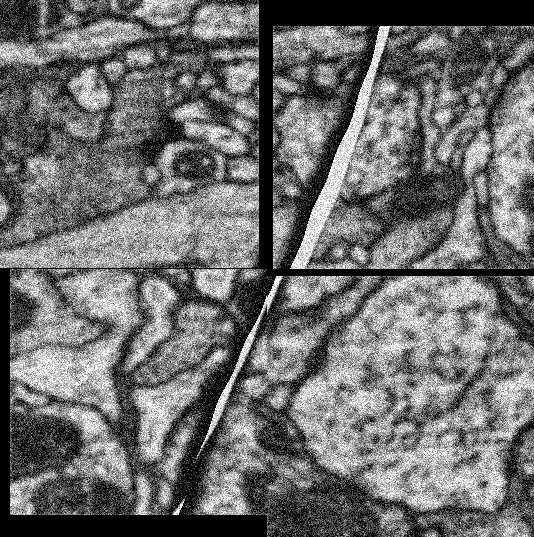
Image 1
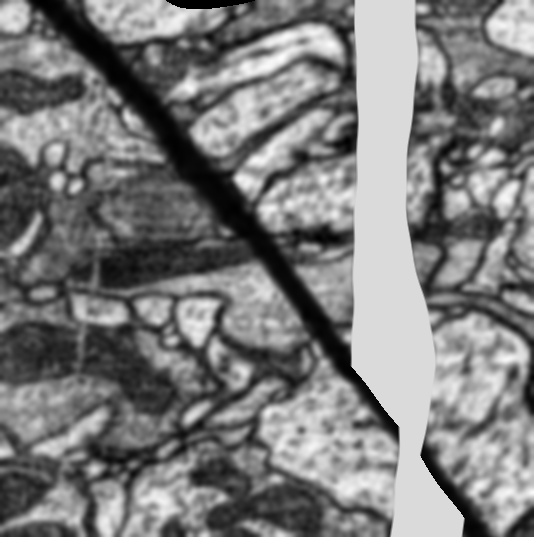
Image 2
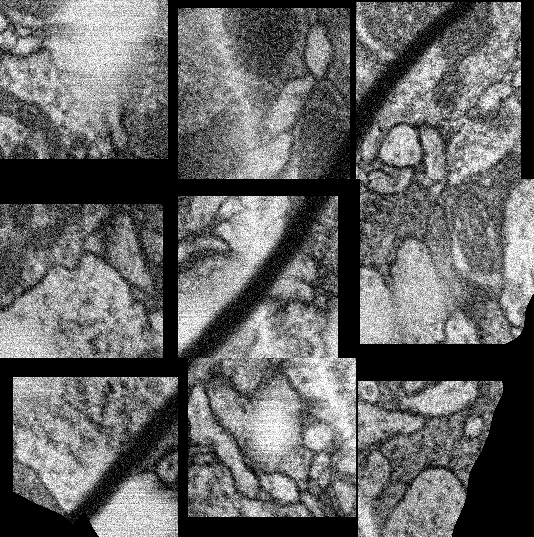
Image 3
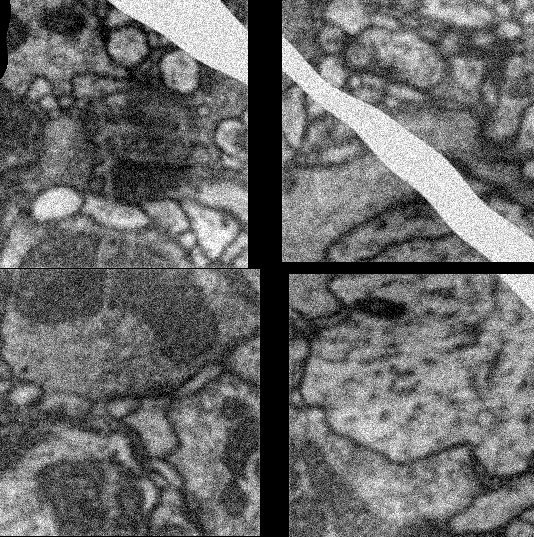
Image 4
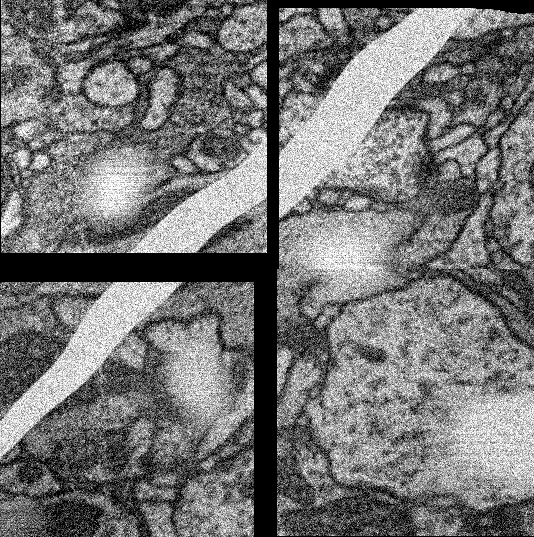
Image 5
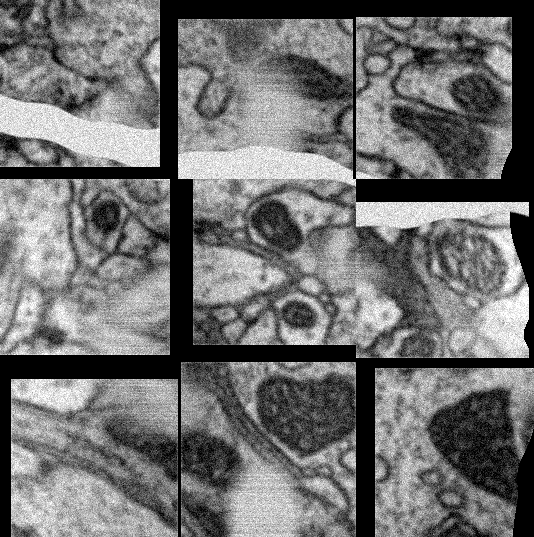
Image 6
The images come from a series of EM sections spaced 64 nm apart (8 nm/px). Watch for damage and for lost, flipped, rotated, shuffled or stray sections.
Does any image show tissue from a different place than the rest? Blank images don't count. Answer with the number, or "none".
6

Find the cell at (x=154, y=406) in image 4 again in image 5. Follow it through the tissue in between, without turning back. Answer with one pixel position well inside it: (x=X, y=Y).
(x=159, y=517)

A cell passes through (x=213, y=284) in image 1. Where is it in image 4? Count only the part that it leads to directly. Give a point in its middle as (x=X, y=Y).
(x=213, y=230)

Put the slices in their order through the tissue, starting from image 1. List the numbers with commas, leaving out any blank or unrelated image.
1, 5, 2, 3, 4

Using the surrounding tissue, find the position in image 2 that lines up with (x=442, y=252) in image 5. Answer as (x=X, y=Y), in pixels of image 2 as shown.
(x=466, y=277)

